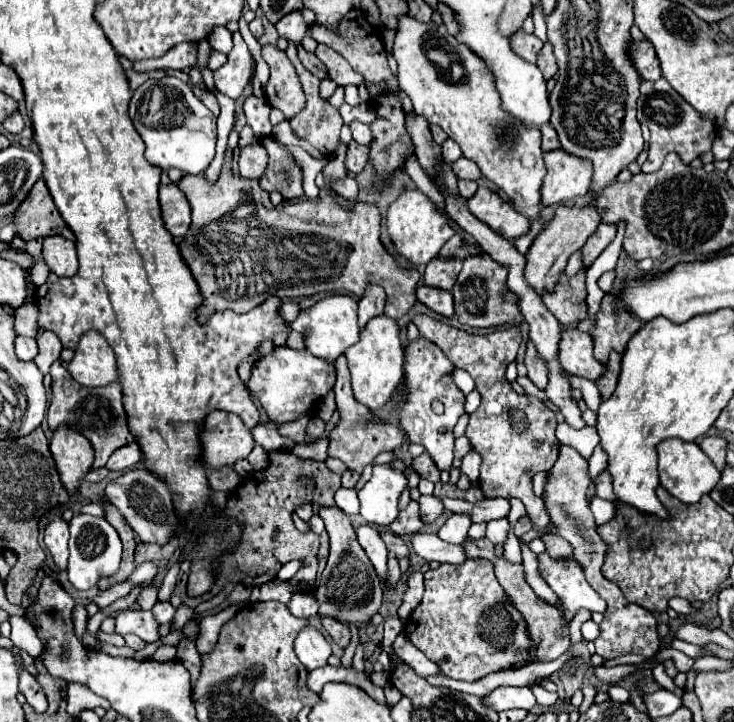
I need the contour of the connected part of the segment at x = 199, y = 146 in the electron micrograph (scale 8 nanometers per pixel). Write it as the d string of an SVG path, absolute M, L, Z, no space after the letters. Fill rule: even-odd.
M151 78L141 84L133 92L129 116L145 142L145 158L163 172L177 168L183 174L201 174L211 164L215 156L215 116L179 78Z

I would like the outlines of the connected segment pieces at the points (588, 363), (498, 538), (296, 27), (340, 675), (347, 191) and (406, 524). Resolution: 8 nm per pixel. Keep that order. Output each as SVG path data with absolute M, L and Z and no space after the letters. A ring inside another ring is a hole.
M577 328L561 330L559 362L561 362L565 372L589 378L593 382L603 372L603 364L597 362L595 356L593 356L593 340L591 340L591 336L577 330Z
M499 518L499 520L487 522L487 534L485 534L485 538L489 538L495 548L497 546L505 546L507 534L509 534L509 520L507 518Z
M293 10L293 12L285 14L275 26L277 26L279 36L293 40L295 44L299 44L303 40L303 36L307 34L307 28L309 28L301 16L301 10Z
M325 666L325 668L317 668L317 670L311 670L309 672L309 678L307 678L307 686L313 690L313 692L321 692L325 684L329 682L347 682L347 684L355 684L359 686L361 690L365 690L371 698L375 698L379 704L387 704L387 698L383 694L383 688L375 686L365 672L357 674L353 668L351 670L345 670L343 666L341 668L333 668L333 666Z
M347 176L347 178L339 180L339 182L335 182L331 188L333 188L337 194L341 194L343 198L347 198L347 200L357 200L359 186L357 186L355 178L351 178L351 176Z
M411 500L409 506L403 510L403 514L399 514L399 518L389 528L397 536L407 536L407 534L417 534L419 530L423 530L427 526L429 524L419 514L419 504L415 500Z

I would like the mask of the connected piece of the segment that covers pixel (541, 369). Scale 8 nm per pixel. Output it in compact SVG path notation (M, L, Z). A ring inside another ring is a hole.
M531 340L527 342L525 366L527 366L527 376L535 382L535 386L545 390L545 386L547 386L547 362L543 362L543 358L539 358L539 352L535 350L535 346L531 346Z

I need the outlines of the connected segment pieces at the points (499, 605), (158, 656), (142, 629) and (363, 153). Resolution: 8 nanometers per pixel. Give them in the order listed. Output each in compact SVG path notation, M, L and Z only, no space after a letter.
M485 558L465 560L463 564L443 564L437 570L425 572L425 594L421 604L413 610L407 620L405 636L439 668L445 676L455 680L479 680L485 674L511 668L525 656L529 638L525 632L523 616L513 608L511 600L503 592L501 584L493 574L493 564Z
M161 646L161 648L155 650L153 660L157 660L157 662L169 662L169 660L175 660L175 654L177 654L177 650L173 646Z
M125 610L125 612L119 612L115 622L117 622L115 630L121 636L131 632L131 634L137 634L139 638L143 638L145 642L159 640L159 622L155 620L153 612Z
M355 140L349 144L347 148L347 158L345 158L345 166L351 174L359 174L369 162L369 148L357 144Z

